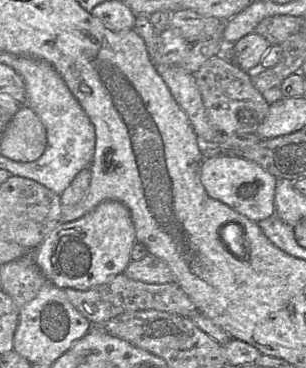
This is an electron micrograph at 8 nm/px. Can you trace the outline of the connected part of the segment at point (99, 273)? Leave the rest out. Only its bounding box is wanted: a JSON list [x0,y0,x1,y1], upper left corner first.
[32,201,136,291]

